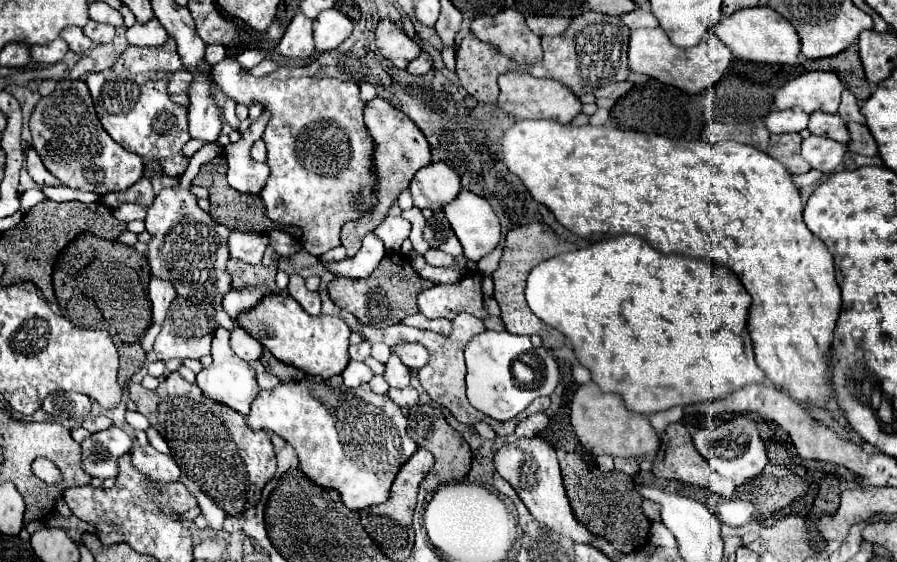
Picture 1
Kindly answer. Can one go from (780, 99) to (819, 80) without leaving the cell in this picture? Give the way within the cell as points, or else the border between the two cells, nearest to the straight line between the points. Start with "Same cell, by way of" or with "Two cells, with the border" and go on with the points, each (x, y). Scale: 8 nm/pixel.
Same cell, by way of (801, 94)

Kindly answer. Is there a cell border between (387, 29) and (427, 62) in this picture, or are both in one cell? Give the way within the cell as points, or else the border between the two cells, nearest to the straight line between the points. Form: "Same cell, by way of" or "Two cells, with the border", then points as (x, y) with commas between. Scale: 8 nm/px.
Two cells, with the border (406, 70), (407, 66), (413, 60), (415, 60), (415, 58), (417, 58), (417, 56), (419, 56), (419, 54), (422, 51)

